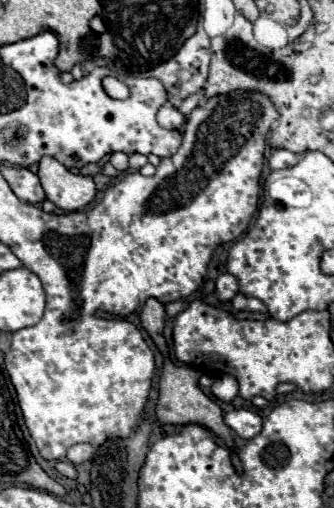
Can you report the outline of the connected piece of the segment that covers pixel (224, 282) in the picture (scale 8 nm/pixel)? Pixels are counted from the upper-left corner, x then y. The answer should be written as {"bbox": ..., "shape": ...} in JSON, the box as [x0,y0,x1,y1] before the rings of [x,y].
{"bbox":[216,273,238,301],"shape":[[[224,273],[216,279],[216,295],[220,301],[230,301],[238,293],[238,281],[230,273]]]}

